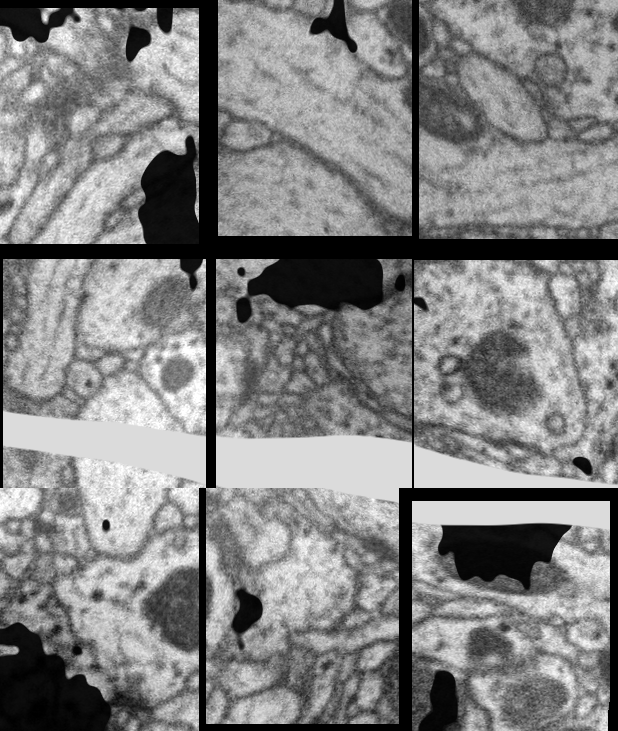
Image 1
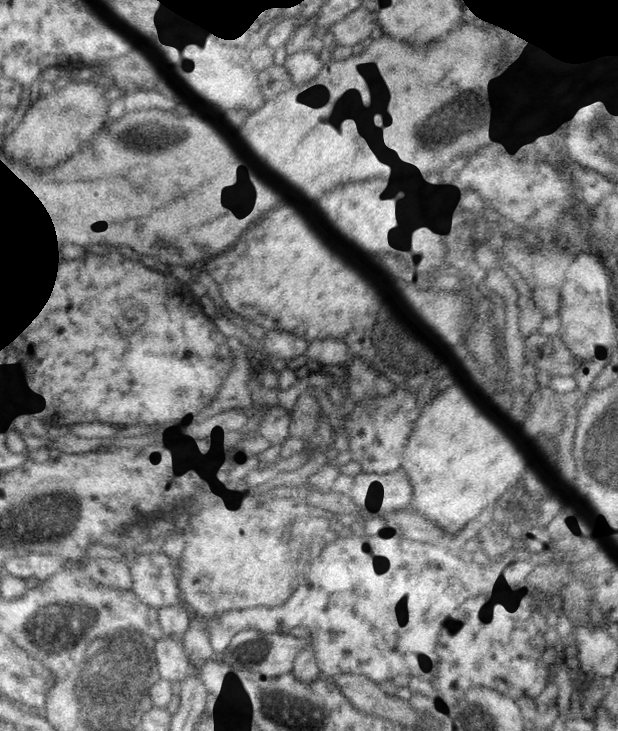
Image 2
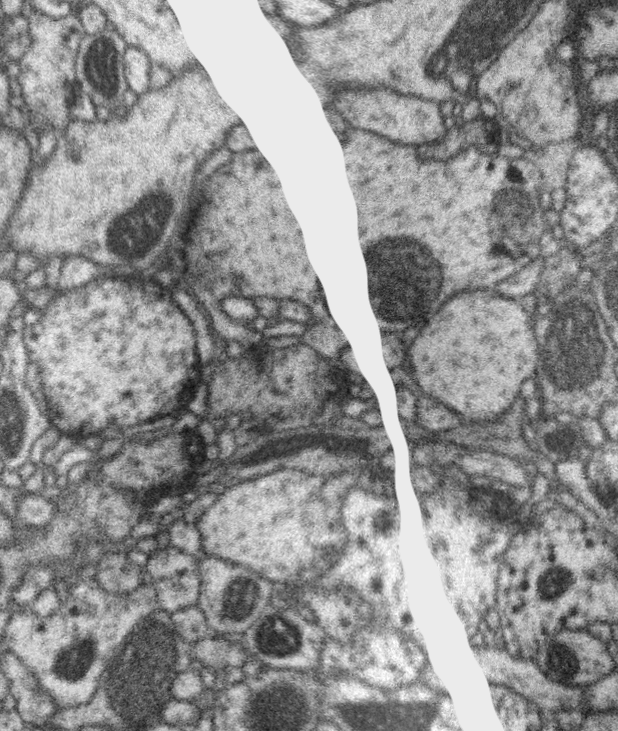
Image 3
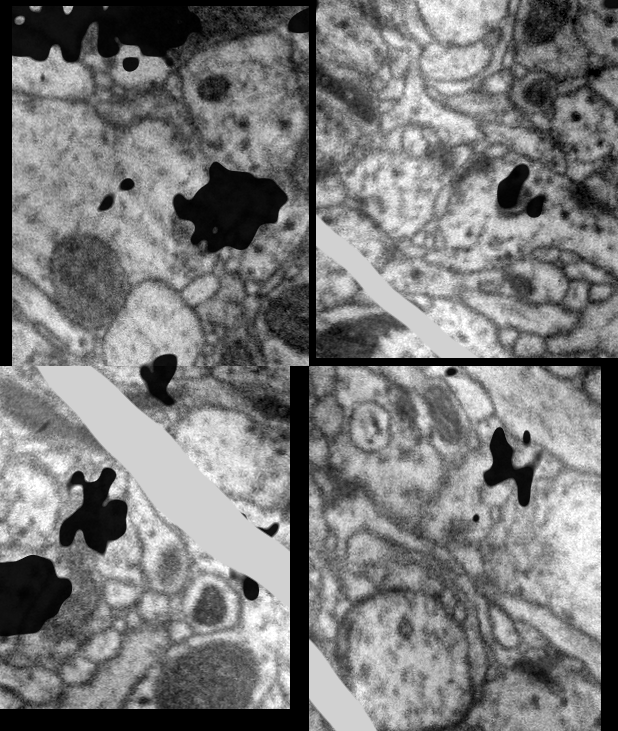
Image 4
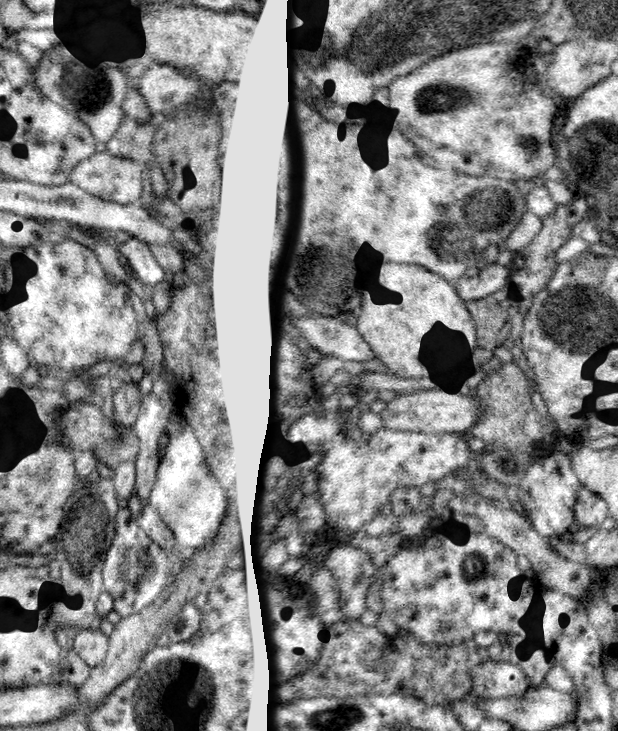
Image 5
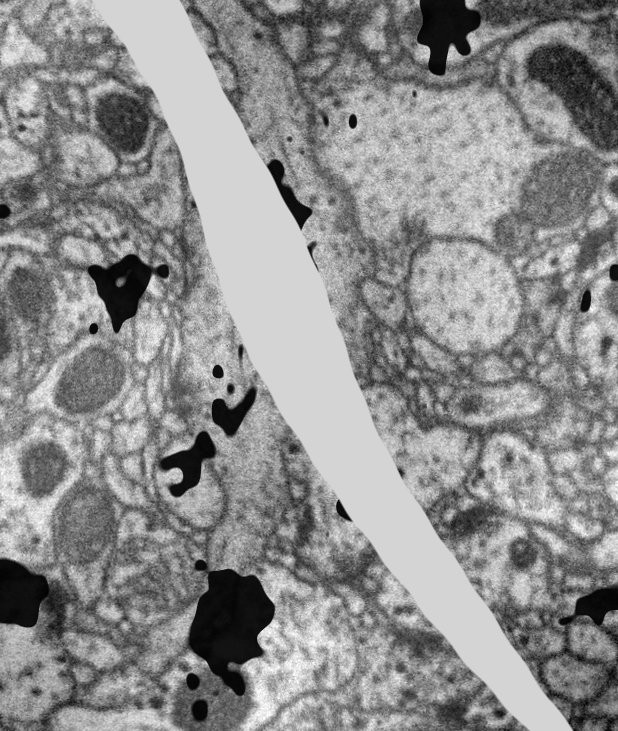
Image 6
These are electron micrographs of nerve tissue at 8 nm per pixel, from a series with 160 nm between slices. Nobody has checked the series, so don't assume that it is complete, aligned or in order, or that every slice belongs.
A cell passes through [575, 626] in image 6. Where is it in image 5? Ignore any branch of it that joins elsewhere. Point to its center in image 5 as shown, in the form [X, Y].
[537, 663]

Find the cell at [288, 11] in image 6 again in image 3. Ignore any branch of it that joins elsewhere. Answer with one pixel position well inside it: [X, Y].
[304, 10]

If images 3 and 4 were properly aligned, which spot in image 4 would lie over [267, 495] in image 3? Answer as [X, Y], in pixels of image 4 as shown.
[227, 431]

